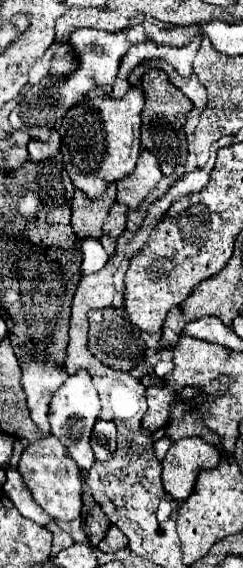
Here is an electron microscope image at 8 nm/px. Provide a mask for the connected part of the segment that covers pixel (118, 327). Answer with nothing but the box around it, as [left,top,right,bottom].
[89,308,147,372]

